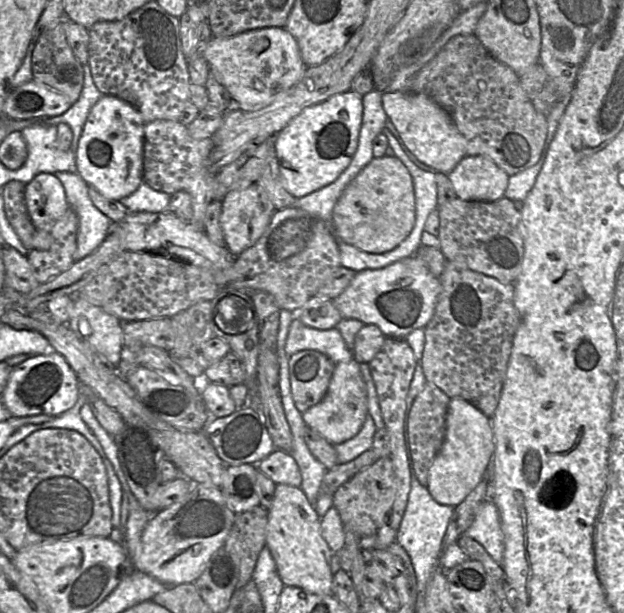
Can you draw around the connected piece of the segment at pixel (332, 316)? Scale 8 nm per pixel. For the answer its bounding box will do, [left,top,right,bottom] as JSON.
[296,297,342,330]

